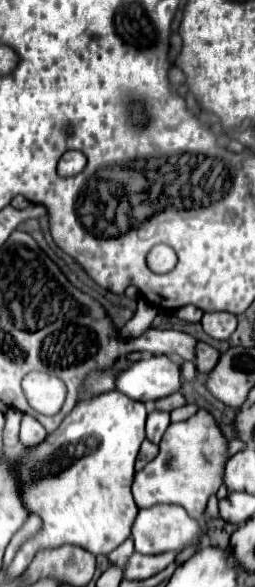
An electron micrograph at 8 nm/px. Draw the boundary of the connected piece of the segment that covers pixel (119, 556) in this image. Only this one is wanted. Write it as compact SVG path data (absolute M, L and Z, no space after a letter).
M129 538L129 540L125 540L119 548L115 548L115 550L109 554L109 560L111 560L113 566L123 568L125 562L127 562L127 558L129 558L131 554L133 554L133 540Z

